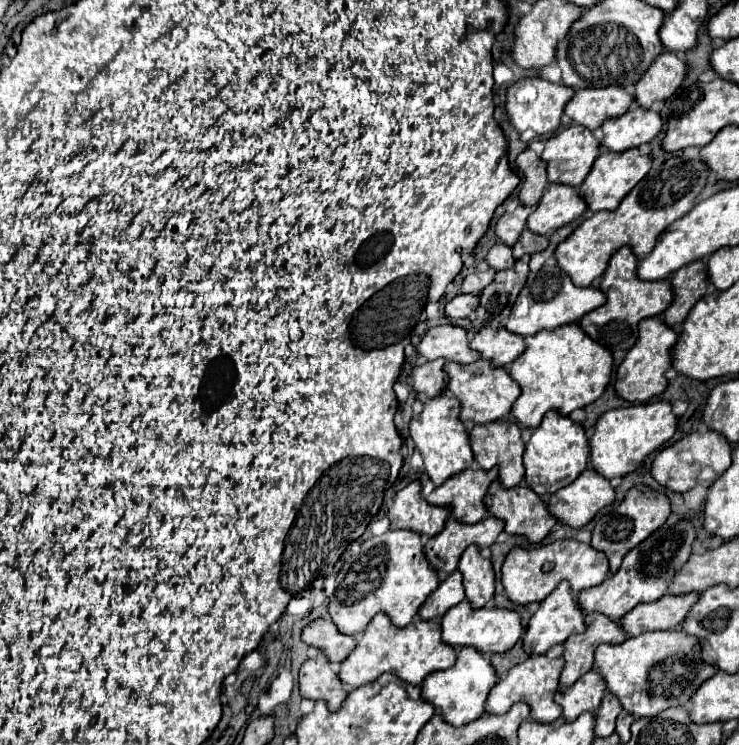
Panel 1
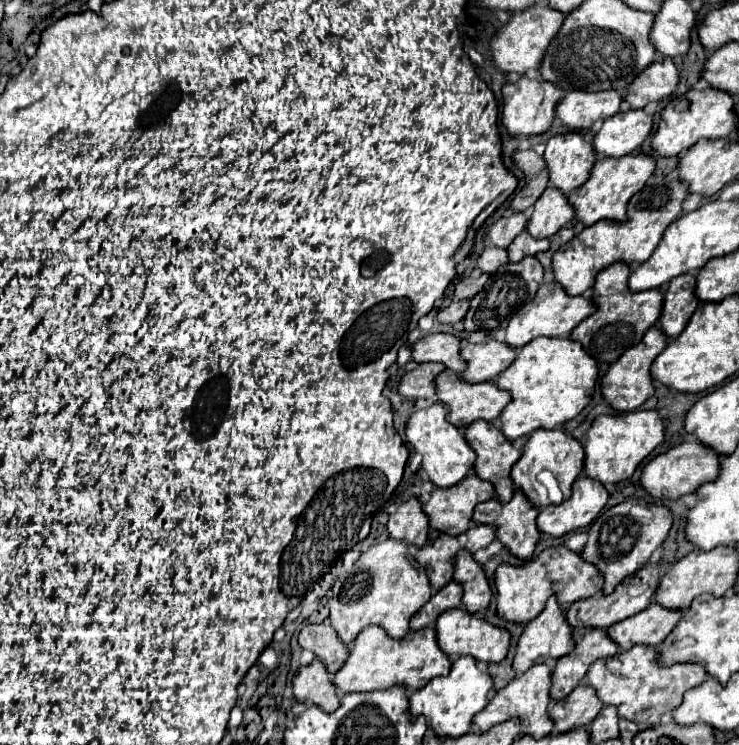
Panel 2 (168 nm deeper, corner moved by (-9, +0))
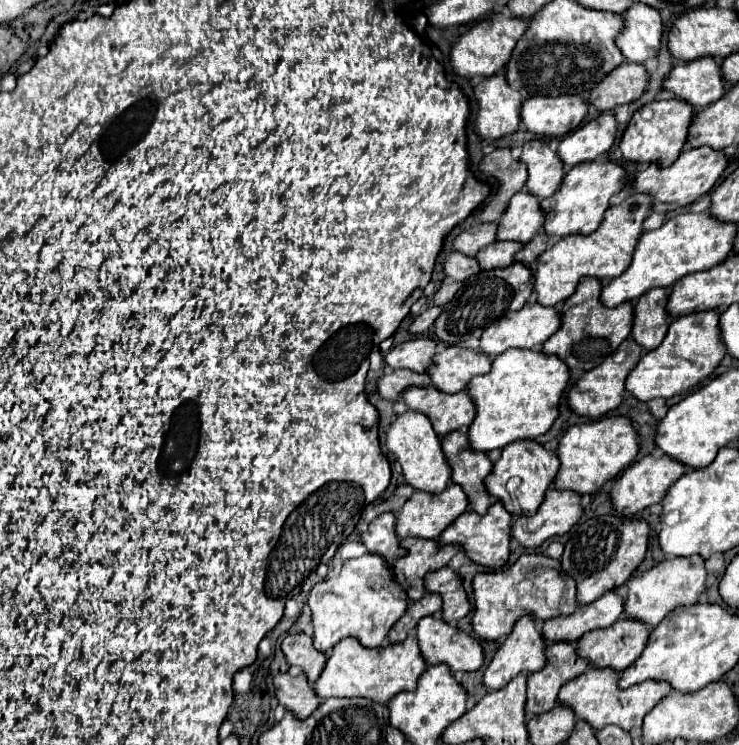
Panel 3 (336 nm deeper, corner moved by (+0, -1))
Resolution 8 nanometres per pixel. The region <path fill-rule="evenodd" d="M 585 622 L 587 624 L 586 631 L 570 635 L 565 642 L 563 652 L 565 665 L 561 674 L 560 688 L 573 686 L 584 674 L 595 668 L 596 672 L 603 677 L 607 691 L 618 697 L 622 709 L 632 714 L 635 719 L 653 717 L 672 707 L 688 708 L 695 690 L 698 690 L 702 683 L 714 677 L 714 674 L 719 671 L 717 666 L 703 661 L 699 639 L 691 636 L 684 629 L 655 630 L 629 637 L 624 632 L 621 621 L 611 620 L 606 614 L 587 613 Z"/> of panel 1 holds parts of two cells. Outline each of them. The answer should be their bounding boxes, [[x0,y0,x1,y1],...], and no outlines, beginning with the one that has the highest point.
[[561,613,629,689],[594,629,719,719]]

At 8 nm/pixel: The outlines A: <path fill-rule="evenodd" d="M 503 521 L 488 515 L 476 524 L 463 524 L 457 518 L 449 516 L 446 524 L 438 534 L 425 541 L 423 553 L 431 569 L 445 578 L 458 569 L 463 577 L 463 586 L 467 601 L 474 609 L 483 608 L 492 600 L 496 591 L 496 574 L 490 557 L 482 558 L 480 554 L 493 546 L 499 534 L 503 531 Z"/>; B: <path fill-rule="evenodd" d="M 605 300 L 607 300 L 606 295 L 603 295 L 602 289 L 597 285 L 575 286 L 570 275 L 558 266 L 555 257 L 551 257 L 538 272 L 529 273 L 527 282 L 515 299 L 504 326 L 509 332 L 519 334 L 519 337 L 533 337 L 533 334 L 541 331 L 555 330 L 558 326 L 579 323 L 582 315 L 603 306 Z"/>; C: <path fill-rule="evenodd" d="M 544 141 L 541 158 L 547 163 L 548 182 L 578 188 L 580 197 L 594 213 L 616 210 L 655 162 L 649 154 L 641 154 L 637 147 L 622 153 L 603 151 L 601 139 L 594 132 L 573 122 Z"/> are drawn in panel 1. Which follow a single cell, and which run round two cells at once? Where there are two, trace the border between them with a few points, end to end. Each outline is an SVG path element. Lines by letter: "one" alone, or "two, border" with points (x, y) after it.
A: two, border (483, 550), (478, 545), (469, 545), (461, 553), (457, 568)
B: one
C: two, border (602, 150), (595, 158), (589, 172), (579, 187)

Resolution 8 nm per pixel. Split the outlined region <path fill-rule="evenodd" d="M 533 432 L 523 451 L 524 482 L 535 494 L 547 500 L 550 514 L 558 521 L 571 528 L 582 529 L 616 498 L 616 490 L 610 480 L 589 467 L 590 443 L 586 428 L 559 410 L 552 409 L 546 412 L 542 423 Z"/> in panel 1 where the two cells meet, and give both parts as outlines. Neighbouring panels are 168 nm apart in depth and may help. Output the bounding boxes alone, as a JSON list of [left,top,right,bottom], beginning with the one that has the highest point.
[[523,409,589,500],[548,467,615,529]]

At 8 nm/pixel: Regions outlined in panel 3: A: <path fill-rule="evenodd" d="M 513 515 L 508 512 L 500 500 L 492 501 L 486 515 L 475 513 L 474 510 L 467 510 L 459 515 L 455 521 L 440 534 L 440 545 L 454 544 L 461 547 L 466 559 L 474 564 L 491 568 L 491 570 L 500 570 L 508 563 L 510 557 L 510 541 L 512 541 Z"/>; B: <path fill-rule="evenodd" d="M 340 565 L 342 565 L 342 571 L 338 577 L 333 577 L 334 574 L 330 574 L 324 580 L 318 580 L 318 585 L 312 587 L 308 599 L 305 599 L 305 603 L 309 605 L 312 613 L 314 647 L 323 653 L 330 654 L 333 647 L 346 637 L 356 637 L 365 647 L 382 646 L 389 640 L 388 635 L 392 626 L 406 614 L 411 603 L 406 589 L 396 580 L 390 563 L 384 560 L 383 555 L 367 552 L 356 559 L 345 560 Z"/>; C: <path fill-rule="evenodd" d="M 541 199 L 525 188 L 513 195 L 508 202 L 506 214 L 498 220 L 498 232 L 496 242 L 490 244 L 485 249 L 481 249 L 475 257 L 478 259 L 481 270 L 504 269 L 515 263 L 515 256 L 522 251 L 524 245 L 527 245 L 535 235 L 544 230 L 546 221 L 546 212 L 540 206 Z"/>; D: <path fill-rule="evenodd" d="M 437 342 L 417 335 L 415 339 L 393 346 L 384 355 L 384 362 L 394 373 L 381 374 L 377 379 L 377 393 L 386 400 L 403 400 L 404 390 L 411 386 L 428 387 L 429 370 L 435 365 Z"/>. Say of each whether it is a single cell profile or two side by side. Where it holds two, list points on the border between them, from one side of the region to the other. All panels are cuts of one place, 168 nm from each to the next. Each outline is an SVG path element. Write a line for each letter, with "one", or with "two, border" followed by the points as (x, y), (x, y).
A: one
B: one
C: two, border (497, 240), (517, 240), (524, 244)
D: two, border (395, 370), (398, 368), (409, 368), (418, 372), (428, 372)

